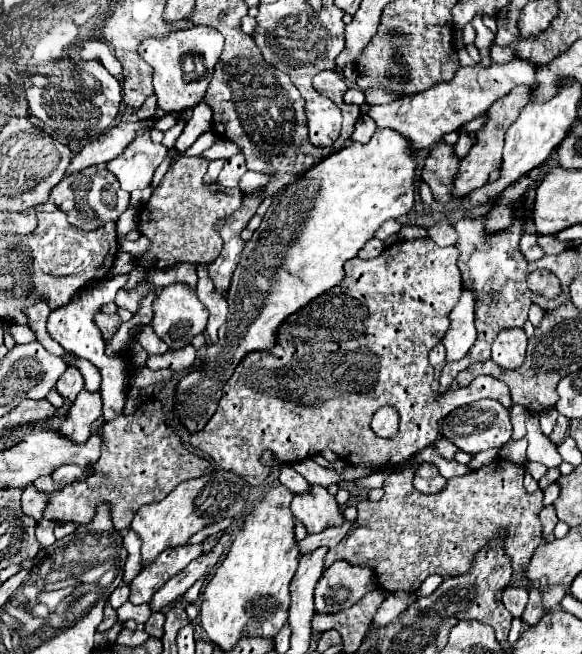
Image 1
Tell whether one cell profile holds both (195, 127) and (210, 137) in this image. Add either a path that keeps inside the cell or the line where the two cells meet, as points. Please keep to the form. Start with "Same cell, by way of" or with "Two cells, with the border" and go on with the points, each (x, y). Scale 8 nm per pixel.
Two cells, with the border (181, 155), (183, 152), (188, 150), (202, 134), (208, 131), (212, 131)

